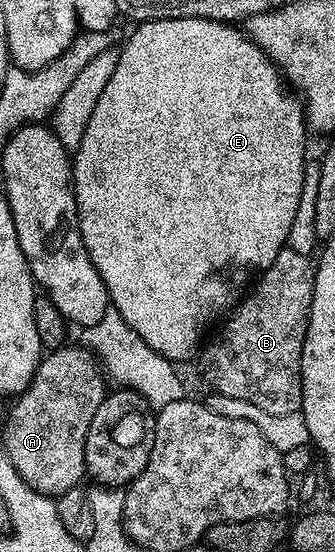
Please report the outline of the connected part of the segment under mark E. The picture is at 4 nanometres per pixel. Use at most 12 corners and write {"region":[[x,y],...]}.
{"region":[[144,20],[73,153],[120,318],[195,355],[286,247],[301,99]]}

